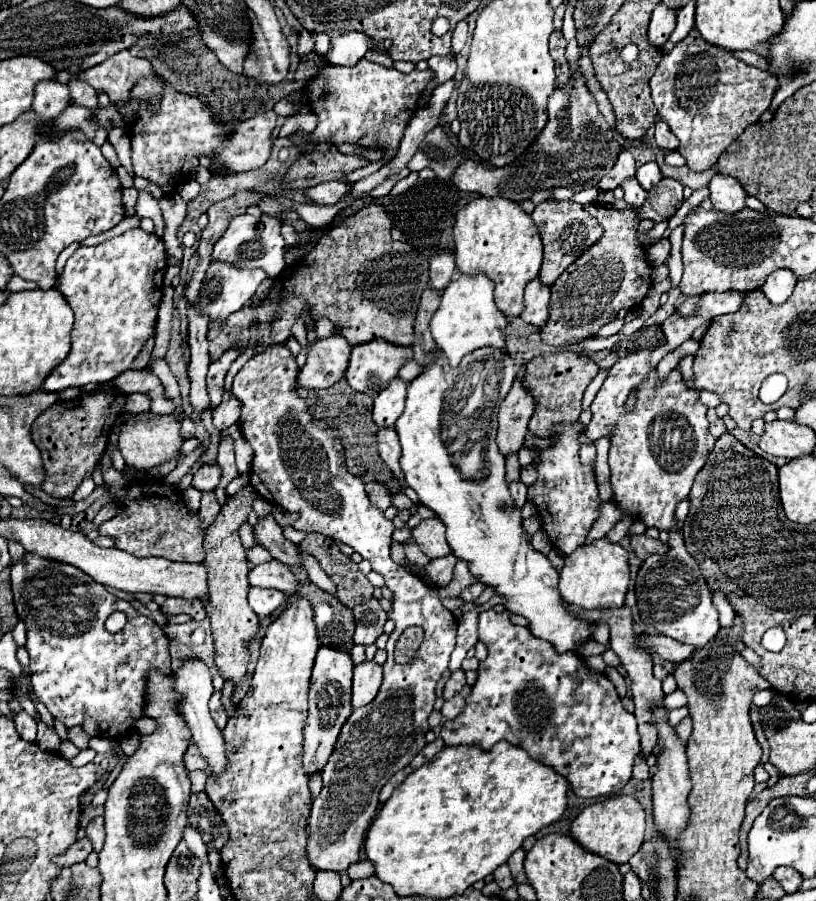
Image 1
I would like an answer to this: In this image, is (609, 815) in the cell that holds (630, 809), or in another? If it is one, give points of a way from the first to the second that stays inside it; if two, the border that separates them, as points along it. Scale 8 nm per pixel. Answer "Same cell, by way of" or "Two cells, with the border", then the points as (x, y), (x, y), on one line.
Same cell, by way of (621, 805)

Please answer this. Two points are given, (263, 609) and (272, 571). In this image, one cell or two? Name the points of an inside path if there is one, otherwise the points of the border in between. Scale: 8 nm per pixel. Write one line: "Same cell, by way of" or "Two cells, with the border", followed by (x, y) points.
Two cells, with the border (251, 587), (278, 589), (289, 597)

